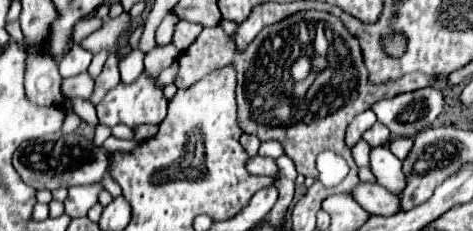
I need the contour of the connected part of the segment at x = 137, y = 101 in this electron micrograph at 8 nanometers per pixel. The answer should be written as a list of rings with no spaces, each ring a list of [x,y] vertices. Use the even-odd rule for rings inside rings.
[[[143,70],[135,82],[131,82],[131,84],[119,82],[113,90],[109,90],[105,94],[105,98],[95,108],[97,108],[99,122],[105,126],[115,126],[115,124],[127,124],[129,128],[137,128],[143,124],[159,126],[167,112],[167,98],[163,94],[163,88],[157,86],[157,78],[149,76]]]

